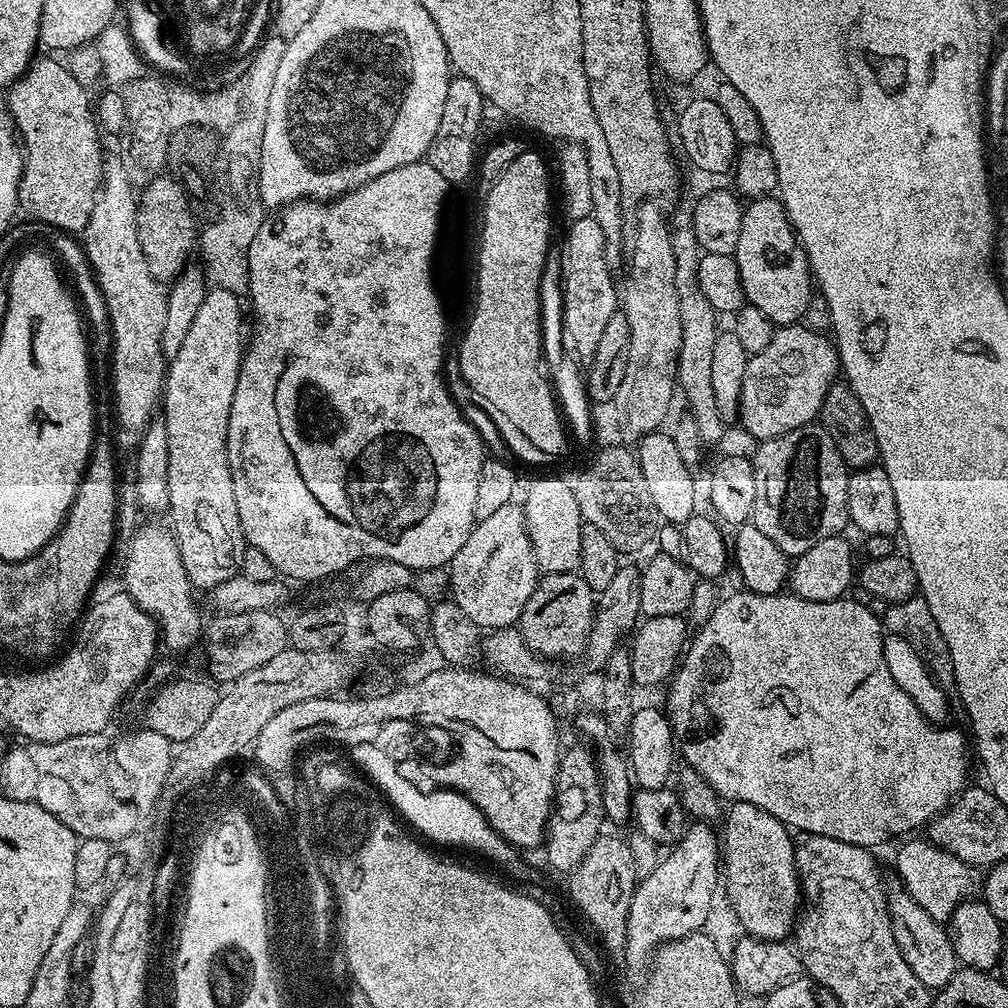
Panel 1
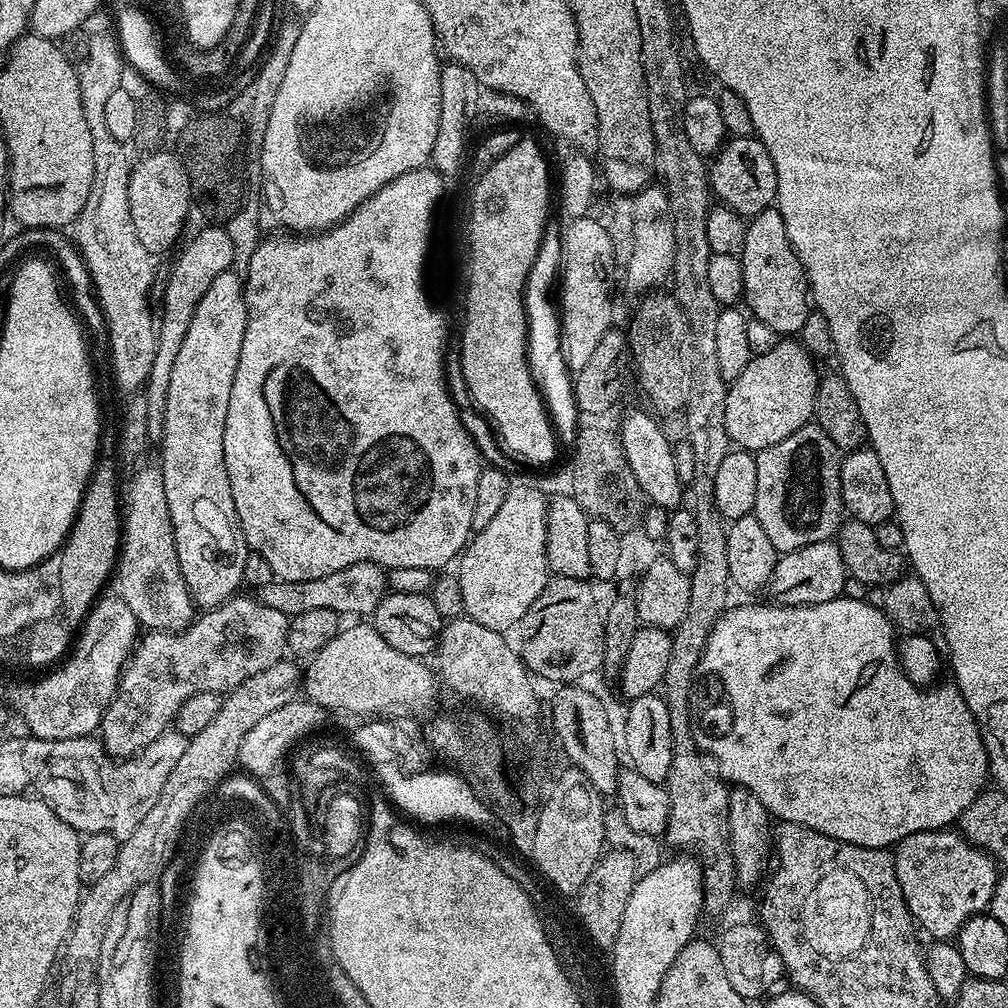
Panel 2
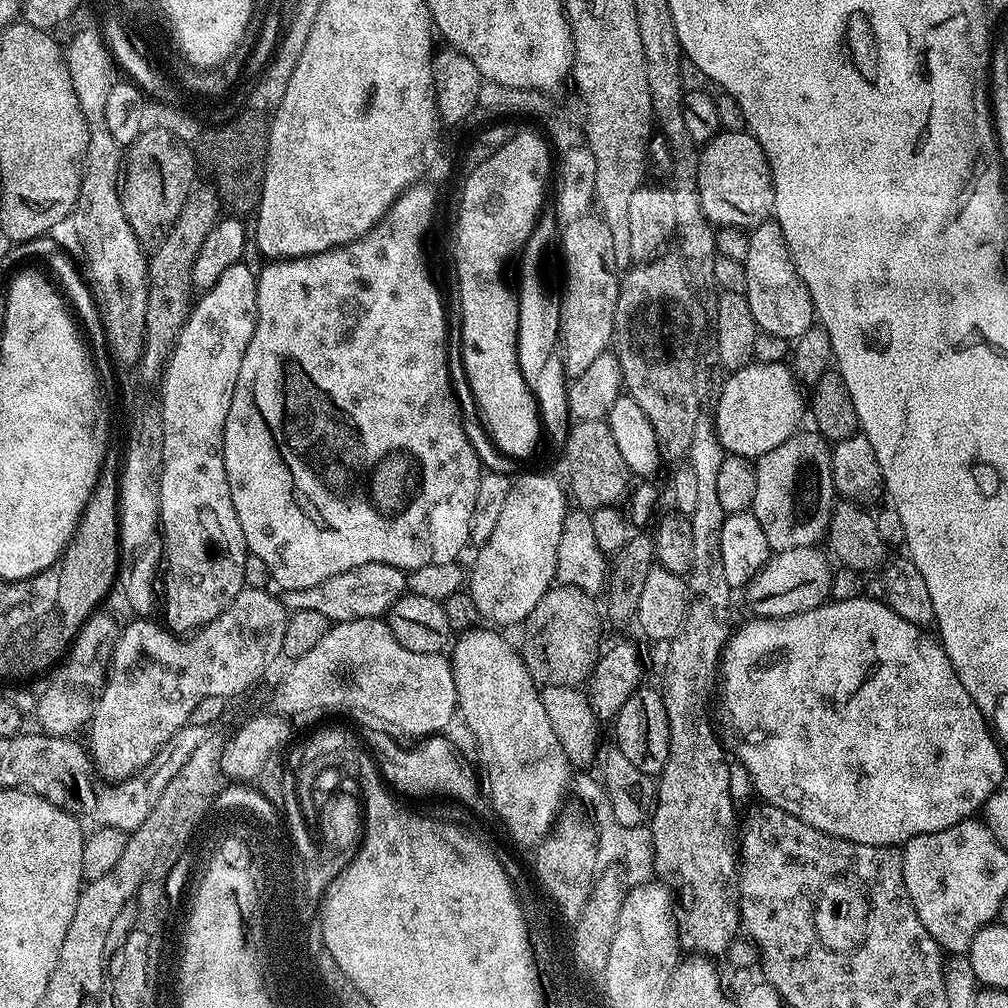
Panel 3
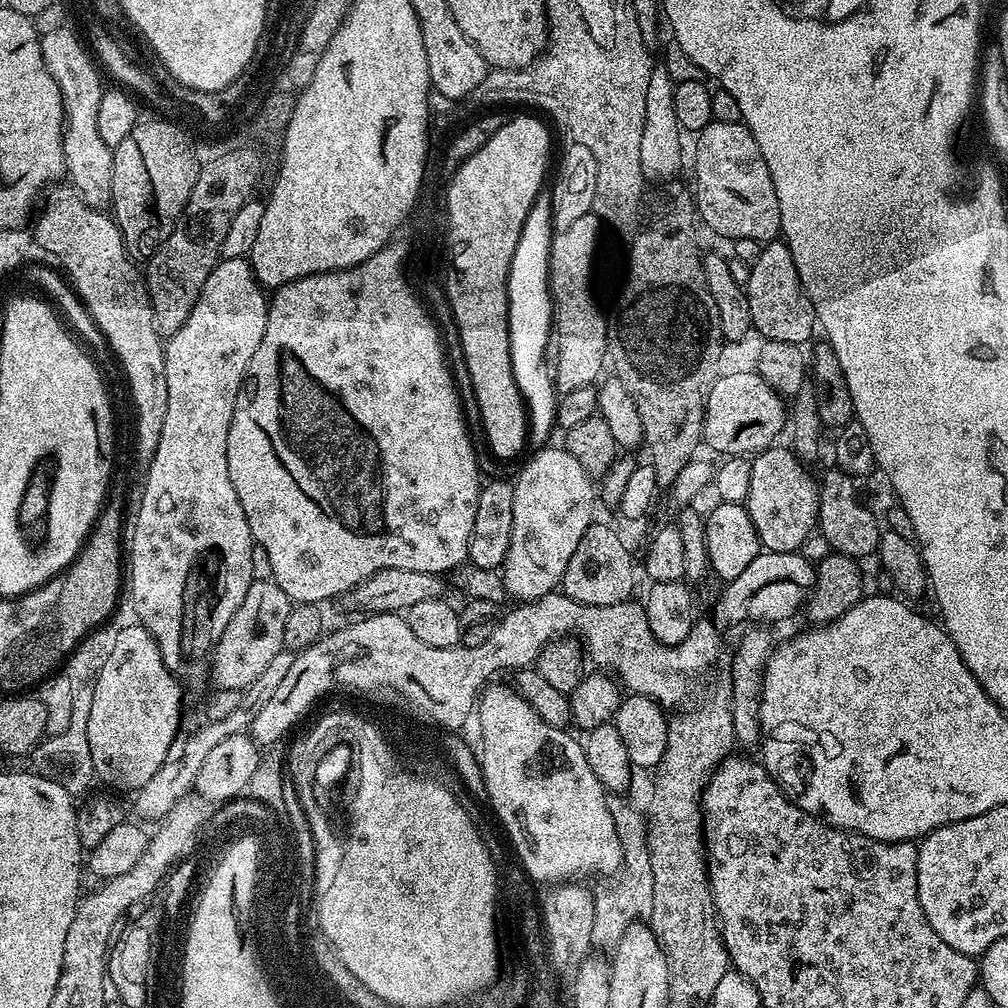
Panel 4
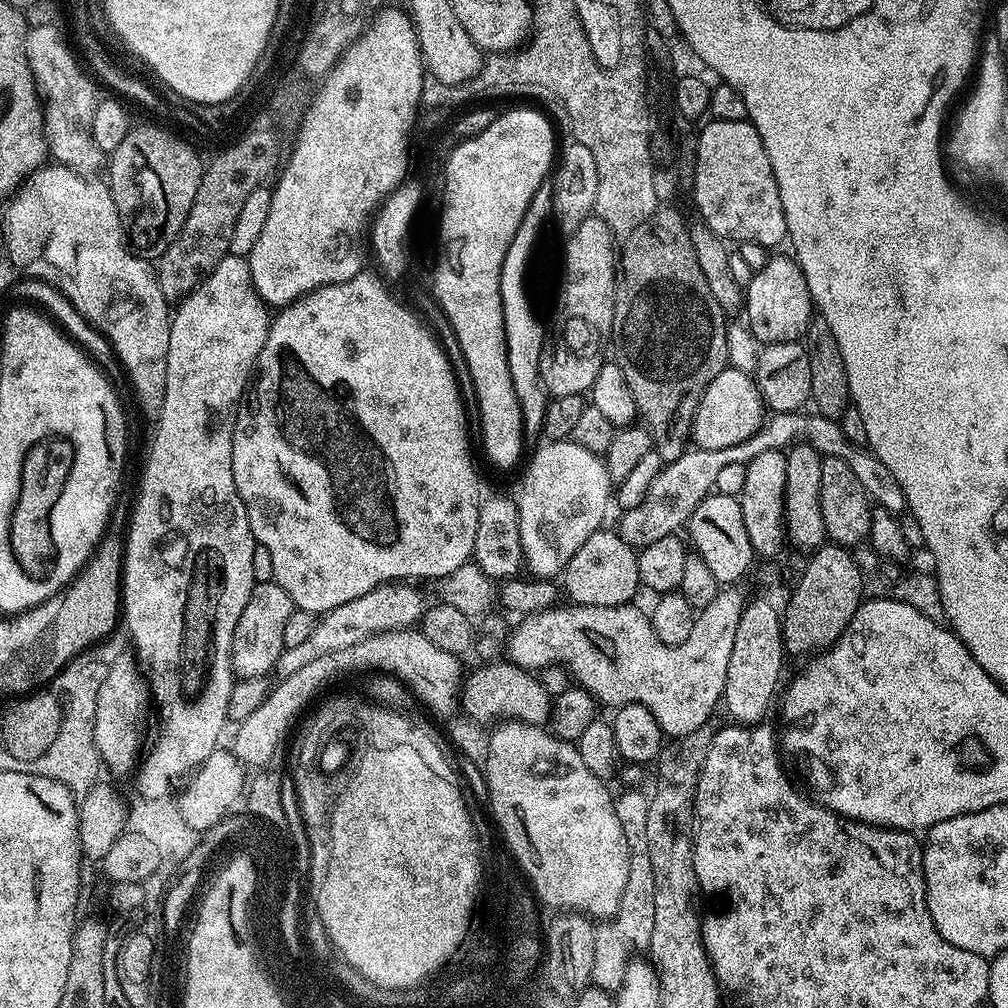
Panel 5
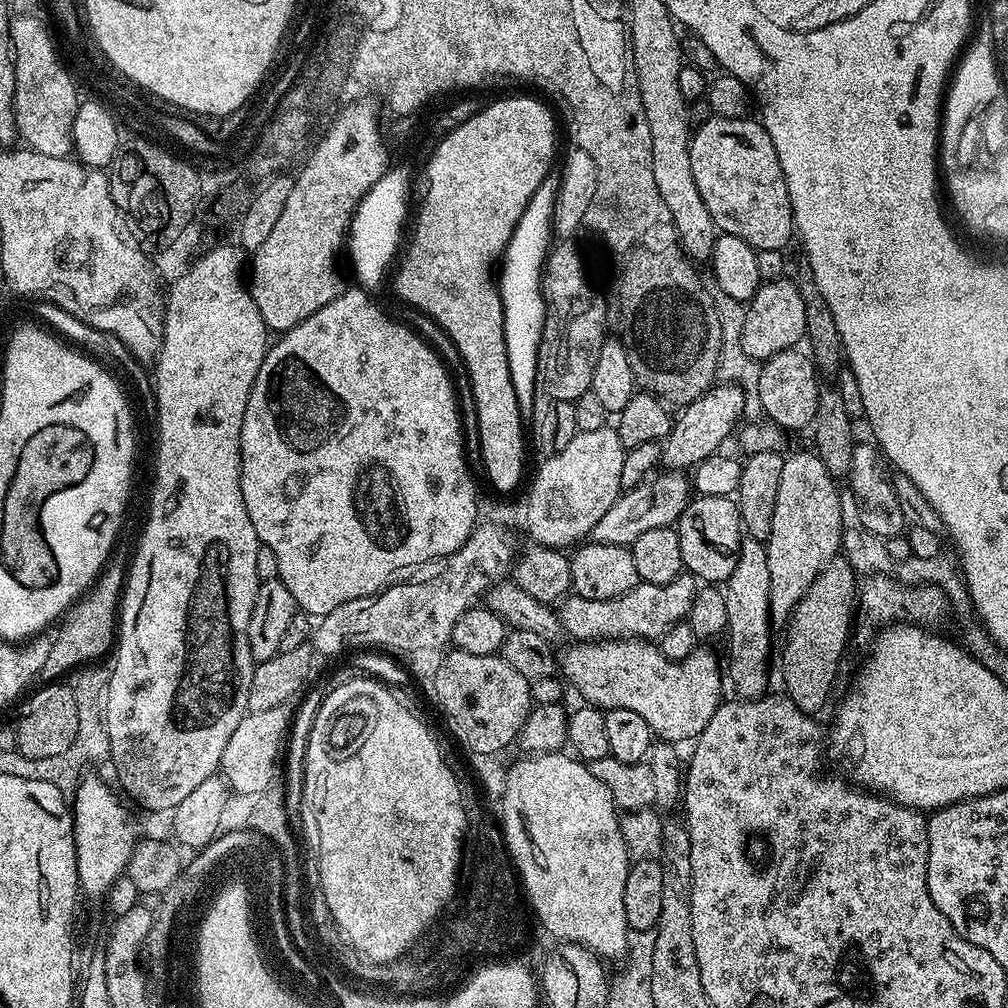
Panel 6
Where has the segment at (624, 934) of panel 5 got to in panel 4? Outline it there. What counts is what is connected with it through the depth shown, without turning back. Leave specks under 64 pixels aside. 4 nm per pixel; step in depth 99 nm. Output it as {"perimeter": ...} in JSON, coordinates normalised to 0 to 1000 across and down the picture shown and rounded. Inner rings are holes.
{"perimeter":[[[607,788],[603,790],[603,803],[609,812],[609,819],[613,823],[613,831],[617,835],[617,851],[615,864],[606,874],[607,882],[590,890],[591,906],[589,907],[589,927],[587,936],[592,941],[610,941],[617,927],[627,917],[646,910],[649,899],[649,863],[645,863],[645,843],[641,828],[641,810],[619,794],[618,789]]]}

